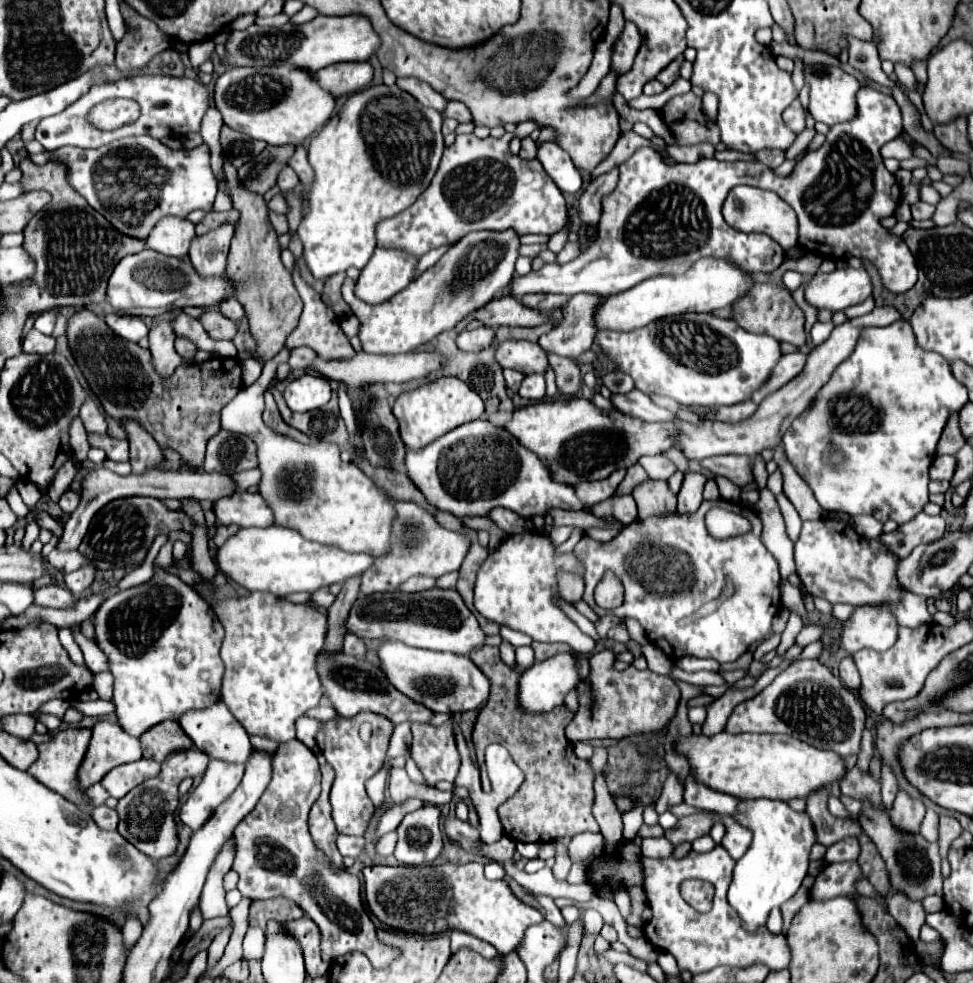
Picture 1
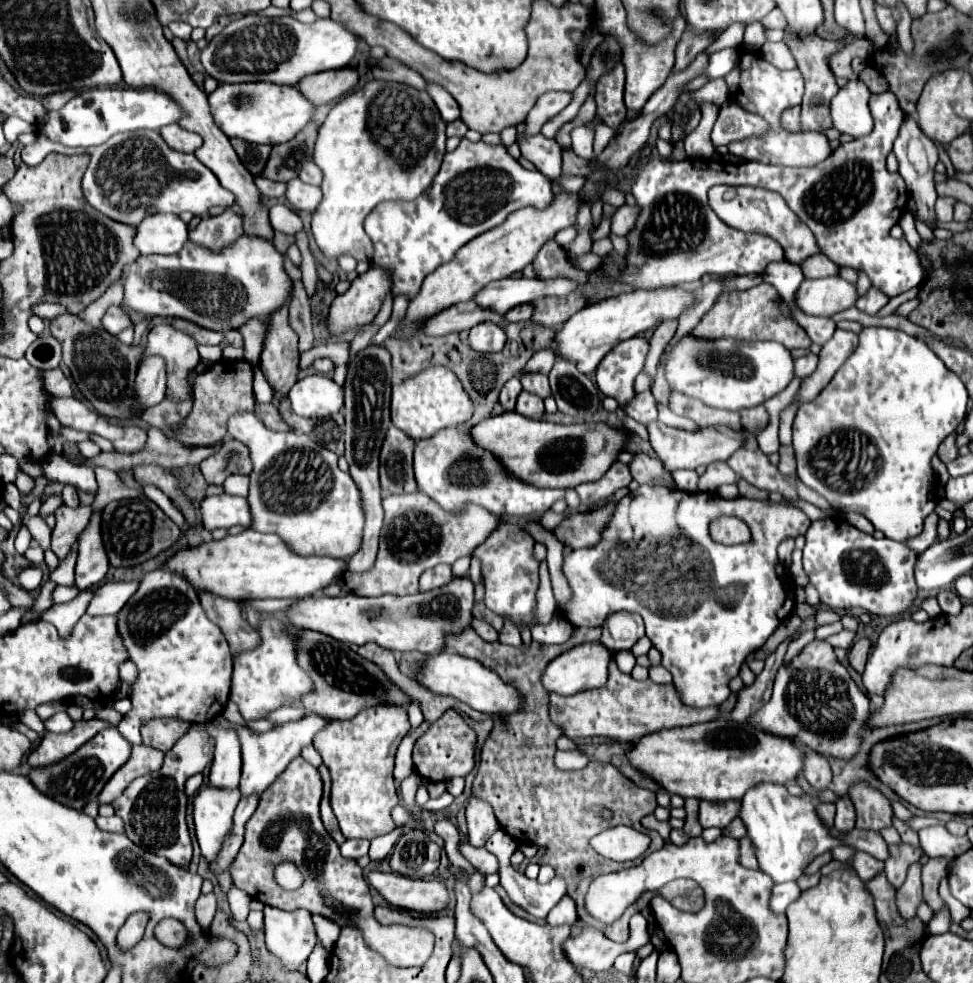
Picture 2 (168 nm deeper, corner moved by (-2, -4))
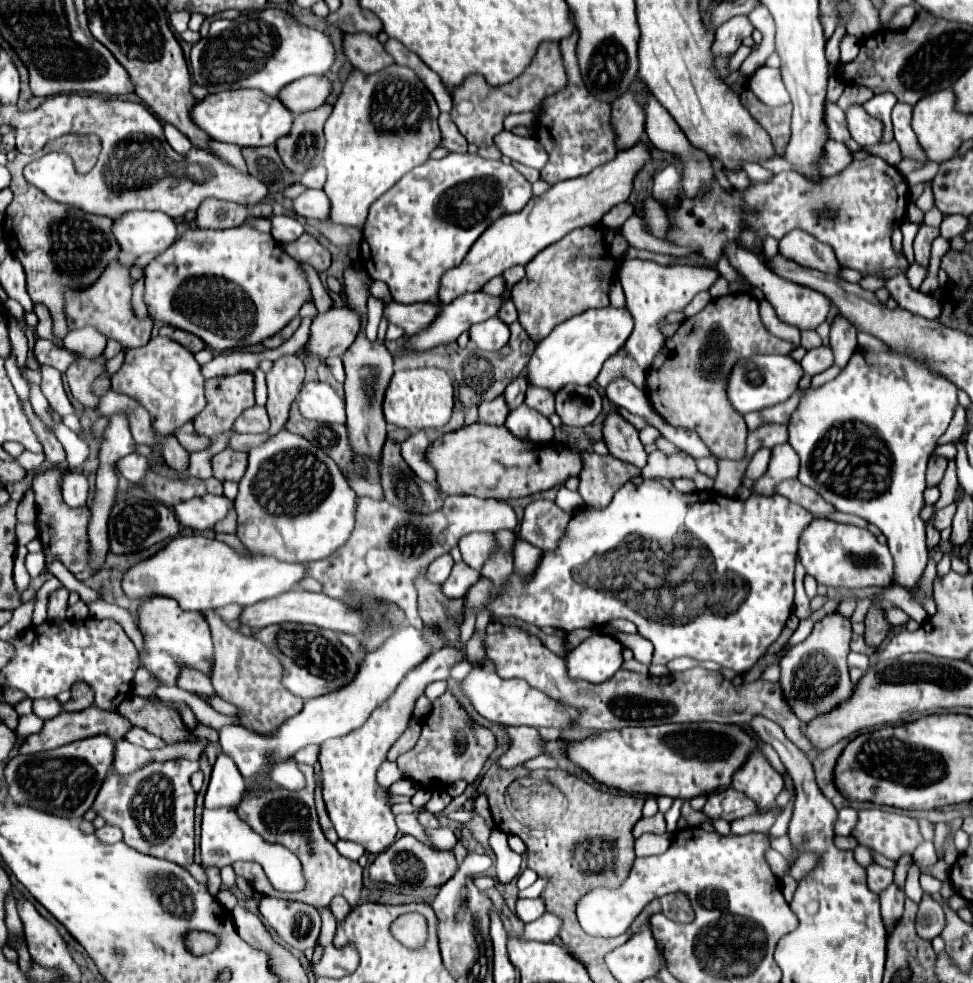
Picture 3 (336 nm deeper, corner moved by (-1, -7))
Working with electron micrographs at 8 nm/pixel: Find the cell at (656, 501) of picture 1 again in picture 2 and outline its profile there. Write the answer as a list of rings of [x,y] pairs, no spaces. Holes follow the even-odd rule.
[[[636,455],[636,459],[630,463],[632,477],[638,485],[656,485],[656,479],[662,479],[662,485],[668,489],[676,489],[676,483],[672,479],[672,473],[664,469],[662,461],[652,459],[648,455]]]

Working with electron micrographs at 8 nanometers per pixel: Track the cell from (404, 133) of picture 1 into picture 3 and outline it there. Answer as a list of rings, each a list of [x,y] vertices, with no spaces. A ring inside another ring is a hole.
[[[389,64],[375,74],[351,70],[335,102],[335,108],[325,122],[327,144],[323,158],[329,176],[323,190],[331,200],[331,222],[361,228],[365,224],[369,206],[391,186],[395,186],[407,172],[427,162],[429,154],[439,146],[441,132],[437,128],[437,116],[439,108],[433,94],[411,68],[401,64]]]

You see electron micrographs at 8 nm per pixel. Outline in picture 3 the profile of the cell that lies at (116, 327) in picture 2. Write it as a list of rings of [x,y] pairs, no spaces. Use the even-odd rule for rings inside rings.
[[[113,260],[101,276],[95,280],[95,284],[83,288],[83,290],[73,290],[69,288],[65,294],[65,316],[67,316],[67,328],[85,328],[93,326],[97,328],[105,338],[117,340],[123,348],[139,348],[145,346],[151,338],[151,320],[141,320],[135,316],[133,306],[131,306],[131,274],[129,266],[121,264],[119,260]]]

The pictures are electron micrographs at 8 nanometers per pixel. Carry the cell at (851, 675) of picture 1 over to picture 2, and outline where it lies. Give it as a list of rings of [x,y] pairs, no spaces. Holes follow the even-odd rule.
[[[858,639],[858,641],[848,649],[848,663],[850,663],[850,667],[852,667],[858,675],[864,673],[864,663],[866,663],[868,651],[870,651],[870,641],[868,641],[868,639]]]

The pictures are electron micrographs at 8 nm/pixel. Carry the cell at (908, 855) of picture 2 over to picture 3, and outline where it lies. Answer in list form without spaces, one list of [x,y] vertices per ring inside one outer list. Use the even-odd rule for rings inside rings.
[[[891,884],[887,892],[881,892],[881,918],[883,918],[887,932],[899,924],[903,916],[903,900],[905,900],[905,894],[899,892],[895,884]]]

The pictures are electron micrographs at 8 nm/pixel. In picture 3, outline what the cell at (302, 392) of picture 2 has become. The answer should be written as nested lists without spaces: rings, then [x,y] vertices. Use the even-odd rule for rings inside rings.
[[[305,382],[297,396],[297,404],[301,414],[309,420],[345,424],[345,400],[339,398],[329,384]]]

